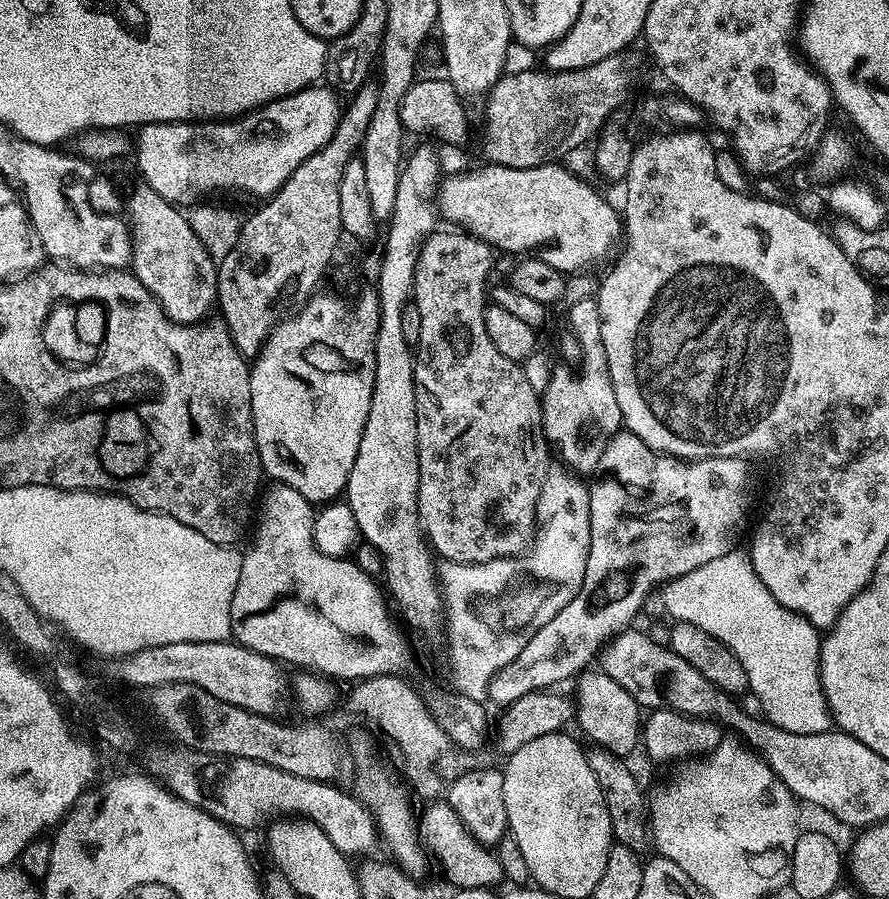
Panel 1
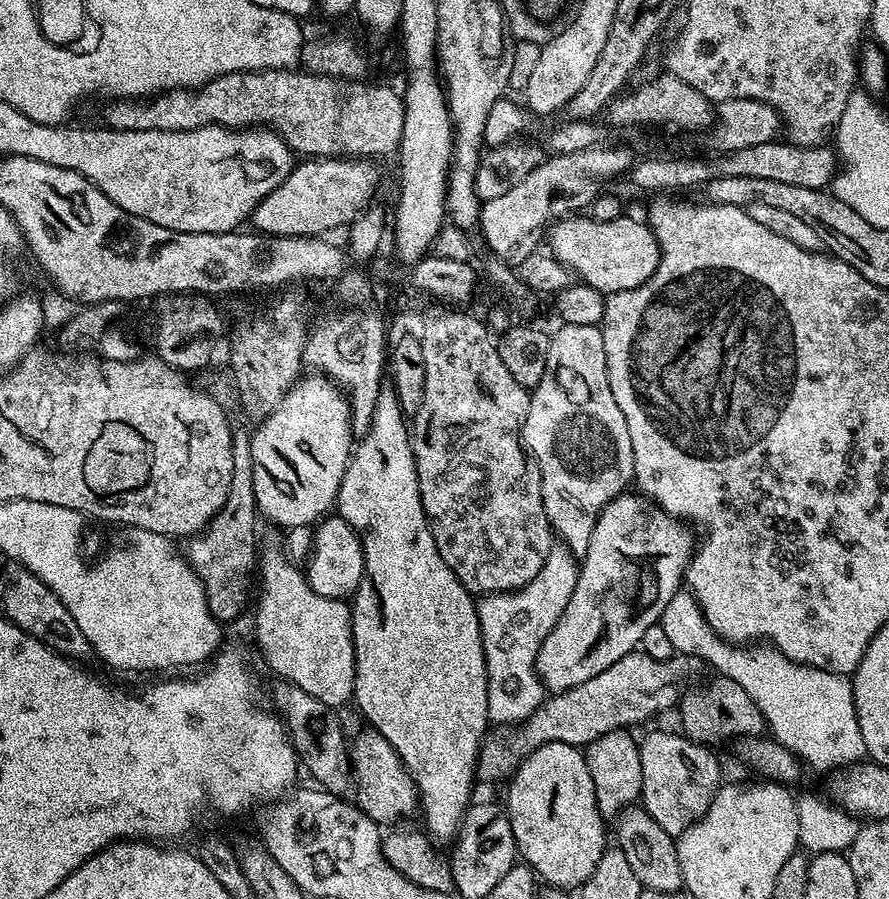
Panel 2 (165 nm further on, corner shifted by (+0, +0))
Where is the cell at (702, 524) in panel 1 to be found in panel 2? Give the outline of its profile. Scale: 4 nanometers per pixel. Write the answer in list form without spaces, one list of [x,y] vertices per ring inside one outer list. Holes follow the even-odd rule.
[[[625,494],[611,500],[596,517],[596,525],[594,526],[594,534],[592,541],[586,554],[579,563],[580,576],[576,580],[574,586],[574,594],[570,594],[570,602],[566,602],[566,610],[562,614],[562,618],[558,618],[558,622],[554,626],[554,630],[542,642],[542,646],[536,655],[536,672],[540,676],[540,681],[544,683],[545,689],[549,693],[561,693],[576,688],[579,684],[589,682],[590,678],[594,678],[596,674],[601,674],[607,667],[613,666],[614,662],[623,658],[631,651],[640,648],[640,640],[646,634],[646,630],[650,630],[650,626],[661,623],[666,606],[670,602],[670,598],[674,598],[674,594],[681,591],[682,581],[686,576],[686,569],[690,559],[690,544],[688,548],[688,536],[683,532],[681,525],[677,523],[673,517],[662,509],[656,507],[655,504],[649,502],[643,495]]]

